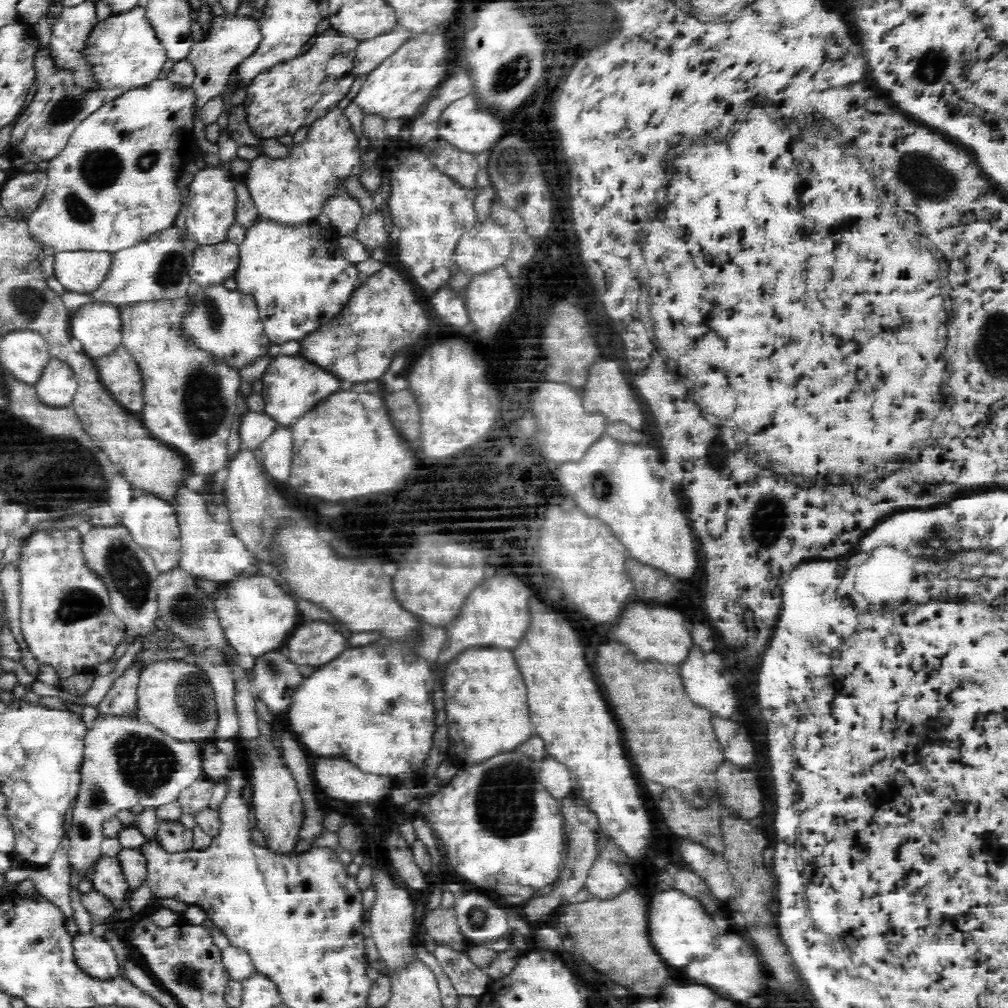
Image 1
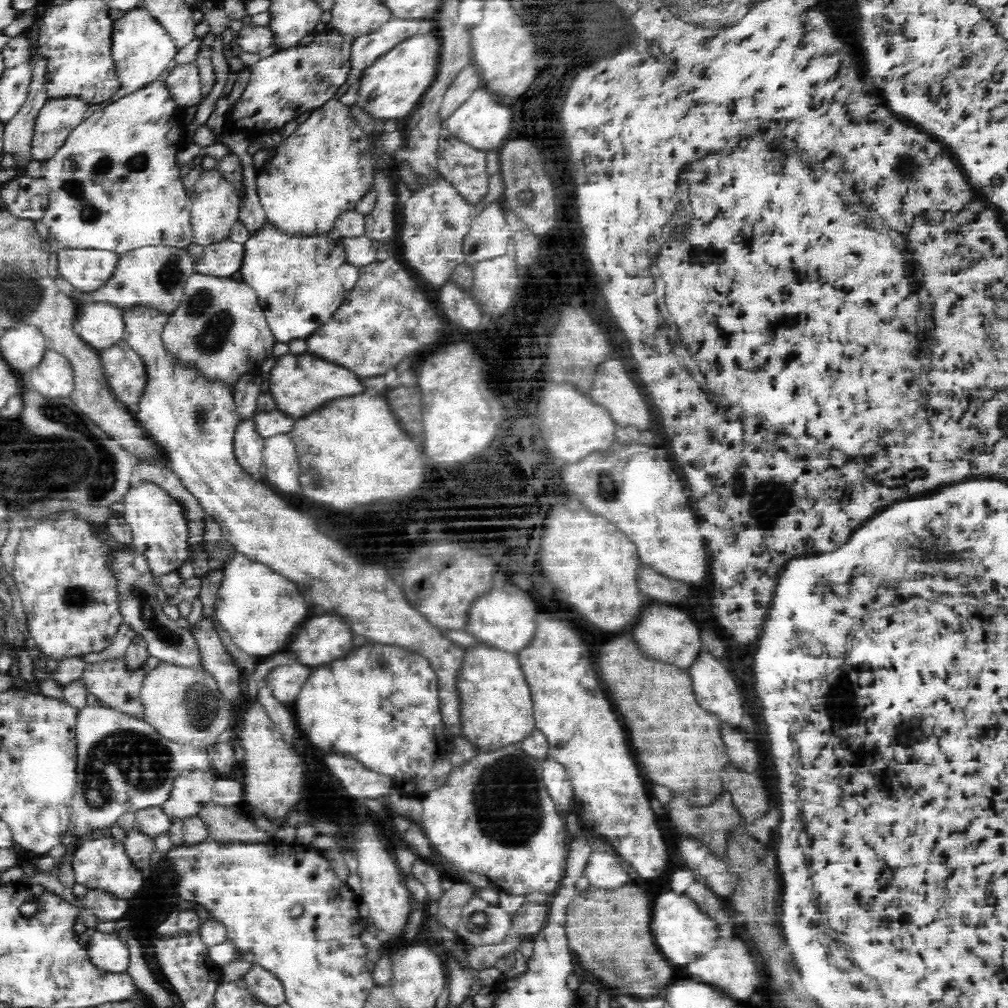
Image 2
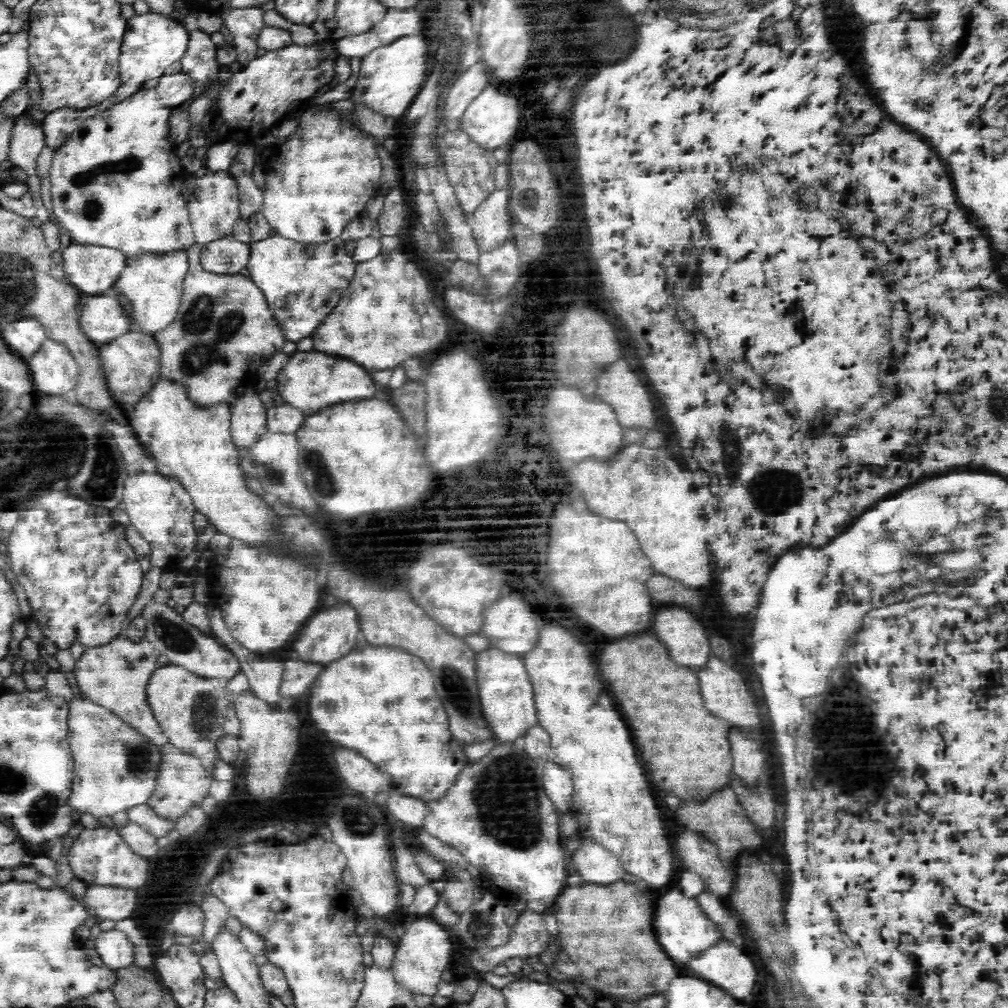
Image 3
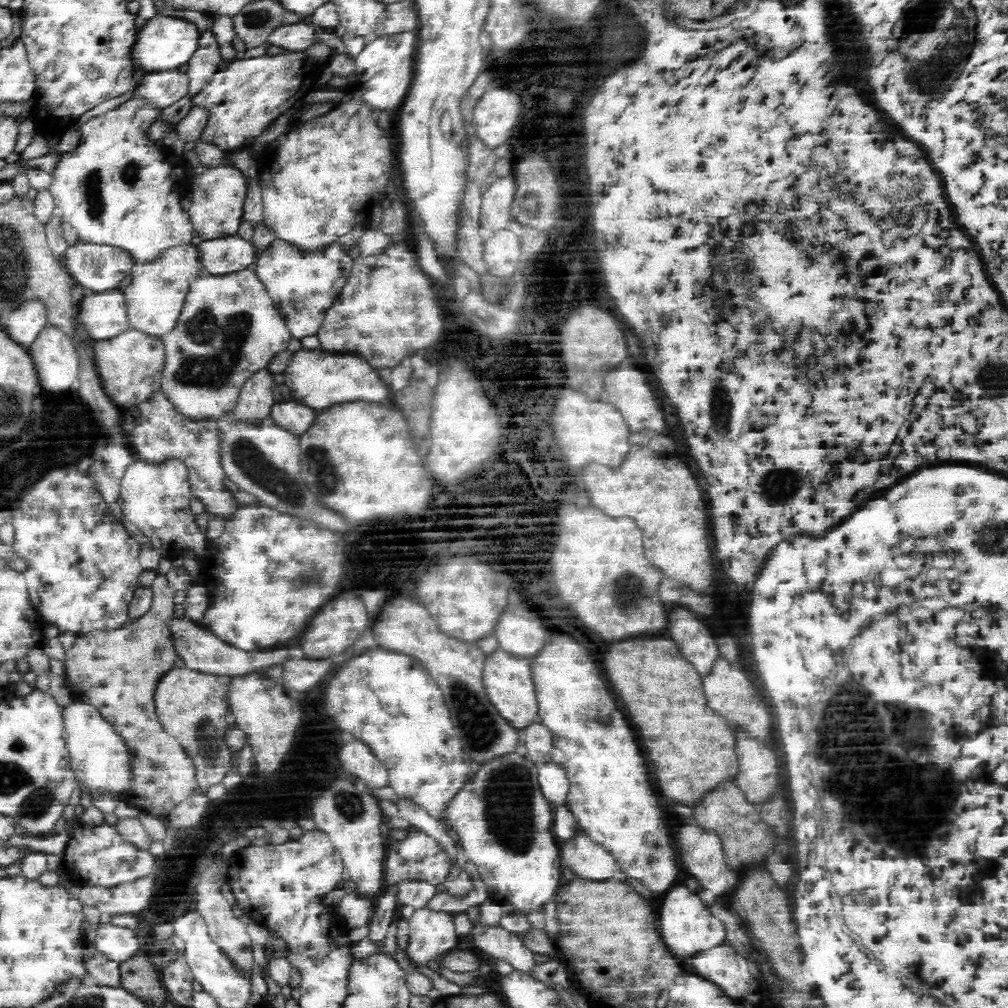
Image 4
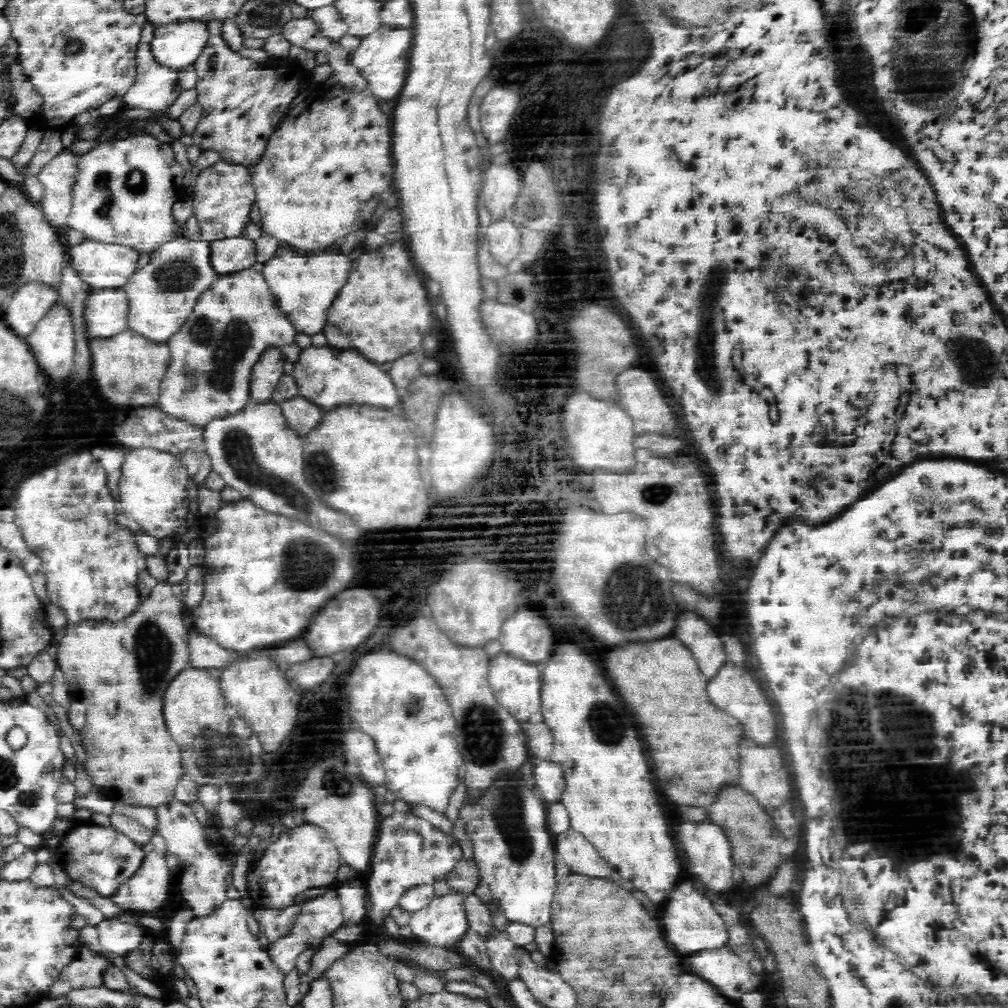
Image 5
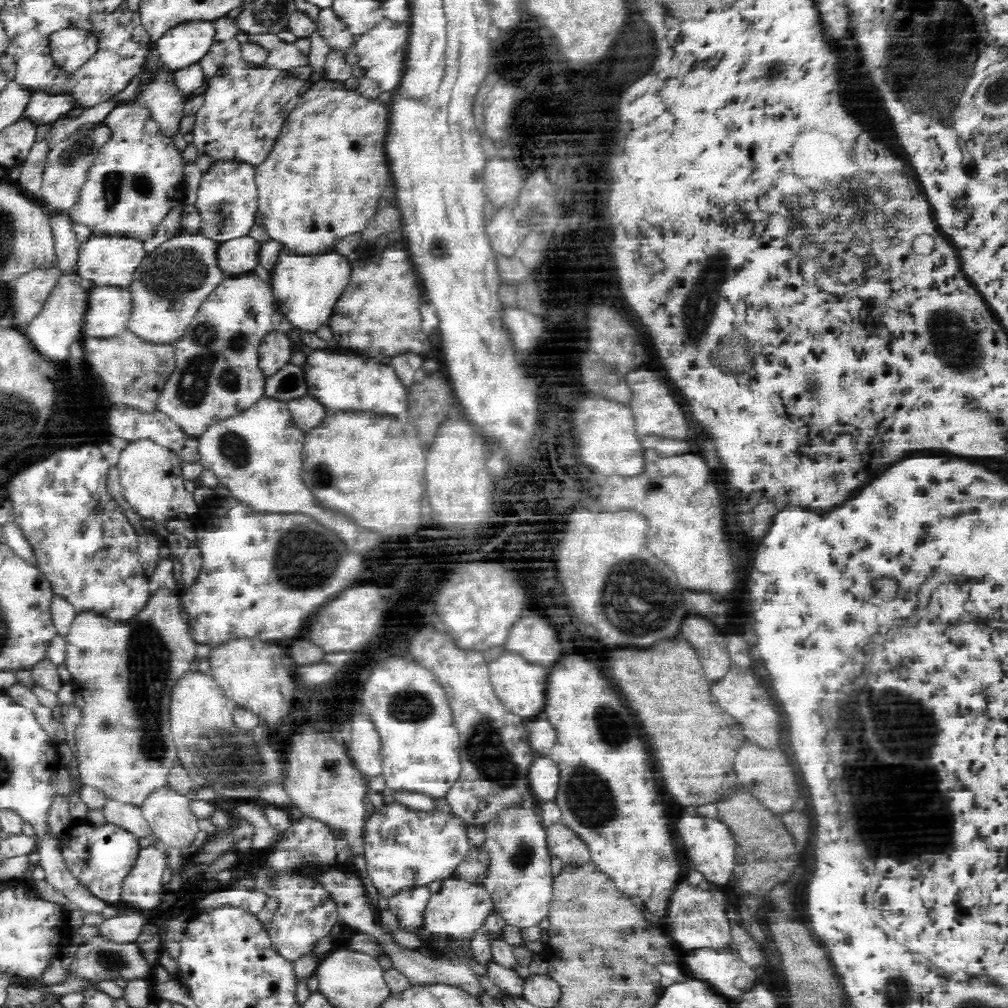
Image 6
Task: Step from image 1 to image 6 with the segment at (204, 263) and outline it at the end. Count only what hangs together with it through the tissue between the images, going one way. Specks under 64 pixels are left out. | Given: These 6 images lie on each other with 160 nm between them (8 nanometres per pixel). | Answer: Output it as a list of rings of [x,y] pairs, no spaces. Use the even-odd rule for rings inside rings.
[[[248,236],[219,243],[217,263],[224,278],[239,277],[254,272],[259,264],[261,243]]]

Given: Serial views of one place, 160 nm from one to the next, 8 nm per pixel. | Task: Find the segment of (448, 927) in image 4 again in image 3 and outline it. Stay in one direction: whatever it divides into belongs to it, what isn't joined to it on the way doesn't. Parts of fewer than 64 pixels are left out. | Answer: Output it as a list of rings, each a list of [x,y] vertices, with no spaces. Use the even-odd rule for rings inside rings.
[[[417,917],[406,925],[405,933],[399,937],[395,946],[395,957],[392,964],[394,979],[398,986],[414,993],[434,996],[440,976],[450,962],[453,932],[431,917]]]

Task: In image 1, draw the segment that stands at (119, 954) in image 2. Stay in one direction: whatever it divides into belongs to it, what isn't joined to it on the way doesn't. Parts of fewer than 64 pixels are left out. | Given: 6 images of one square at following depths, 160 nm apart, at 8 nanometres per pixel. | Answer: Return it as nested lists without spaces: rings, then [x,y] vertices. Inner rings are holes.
[[[88,934],[74,936],[74,955],[78,967],[100,979],[113,979],[119,975],[120,961],[112,945],[104,937]]]

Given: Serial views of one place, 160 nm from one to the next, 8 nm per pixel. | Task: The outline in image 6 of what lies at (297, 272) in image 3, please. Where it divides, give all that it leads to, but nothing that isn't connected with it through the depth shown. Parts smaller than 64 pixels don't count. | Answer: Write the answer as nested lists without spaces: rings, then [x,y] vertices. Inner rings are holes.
[[[282,250],[271,276],[271,291],[276,307],[286,319],[304,332],[316,332],[328,324],[332,308],[348,284],[350,264],[345,256],[332,250],[316,256]]]

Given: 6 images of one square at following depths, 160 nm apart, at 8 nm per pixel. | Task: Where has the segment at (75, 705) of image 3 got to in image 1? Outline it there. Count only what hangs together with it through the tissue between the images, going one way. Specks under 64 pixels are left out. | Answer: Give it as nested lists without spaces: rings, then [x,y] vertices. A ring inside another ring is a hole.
[[[96,715],[86,729],[81,781],[72,807],[69,852],[64,863],[83,876],[101,853],[102,825],[120,810],[135,806],[158,808],[177,800],[178,795],[202,773],[201,741],[180,742],[154,725],[130,715]]]

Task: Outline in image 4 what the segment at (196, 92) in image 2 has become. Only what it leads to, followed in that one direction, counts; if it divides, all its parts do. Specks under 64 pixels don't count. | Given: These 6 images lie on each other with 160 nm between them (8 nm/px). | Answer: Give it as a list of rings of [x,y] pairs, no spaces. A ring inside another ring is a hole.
[[[177,70],[144,73],[138,88],[134,90],[133,98],[139,98],[144,105],[162,110],[188,94],[188,86],[187,74],[181,74]]]

